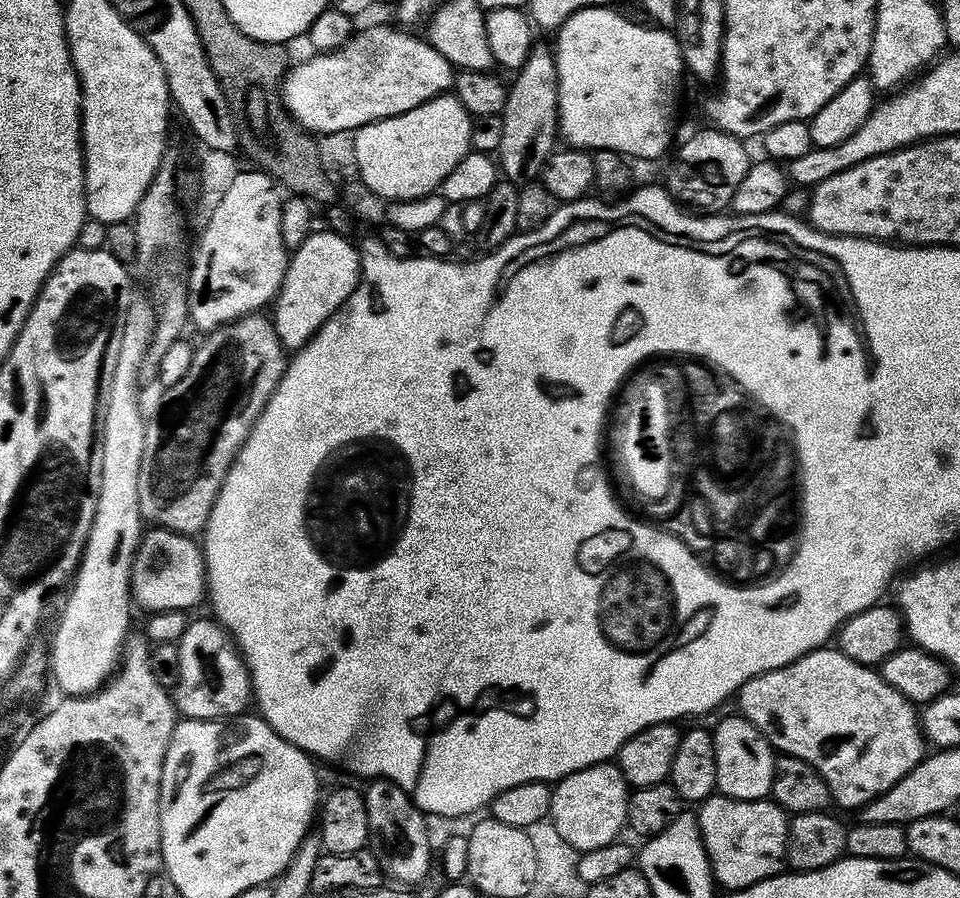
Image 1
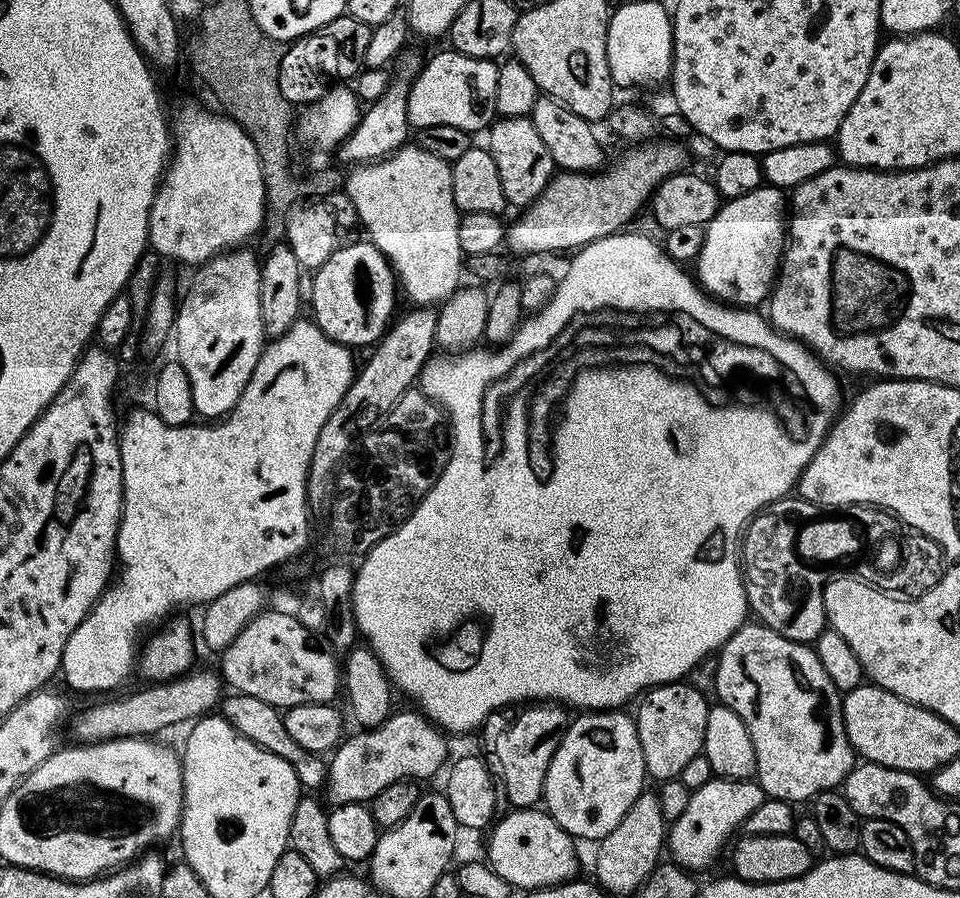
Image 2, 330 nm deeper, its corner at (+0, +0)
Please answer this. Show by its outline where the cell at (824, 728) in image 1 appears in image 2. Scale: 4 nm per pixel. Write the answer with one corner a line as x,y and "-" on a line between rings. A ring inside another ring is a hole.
745,622
718,653
717,694
719,703
742,718
750,734
750,742
754,742
754,779
765,797
808,802
819,792
839,789
850,770
856,767
858,757
846,734
841,693
837,692
834,682
830,682
826,670
822,670
815,647
782,638
782,634
762,623

